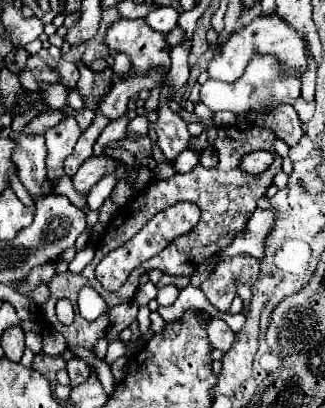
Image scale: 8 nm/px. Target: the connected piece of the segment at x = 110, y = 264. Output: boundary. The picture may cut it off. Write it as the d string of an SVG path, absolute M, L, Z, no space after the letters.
M180 202L174 204L162 212L158 212L158 216L154 216L134 238L130 238L130 242L126 242L122 248L110 252L98 266L96 266L96 278L98 282L108 290L108 292L116 292L126 278L130 276L130 272L140 266L142 262L154 258L156 254L160 254L170 242L174 242L176 238L180 238L182 234L188 234L200 220L200 210L198 206L194 206L192 202Z

